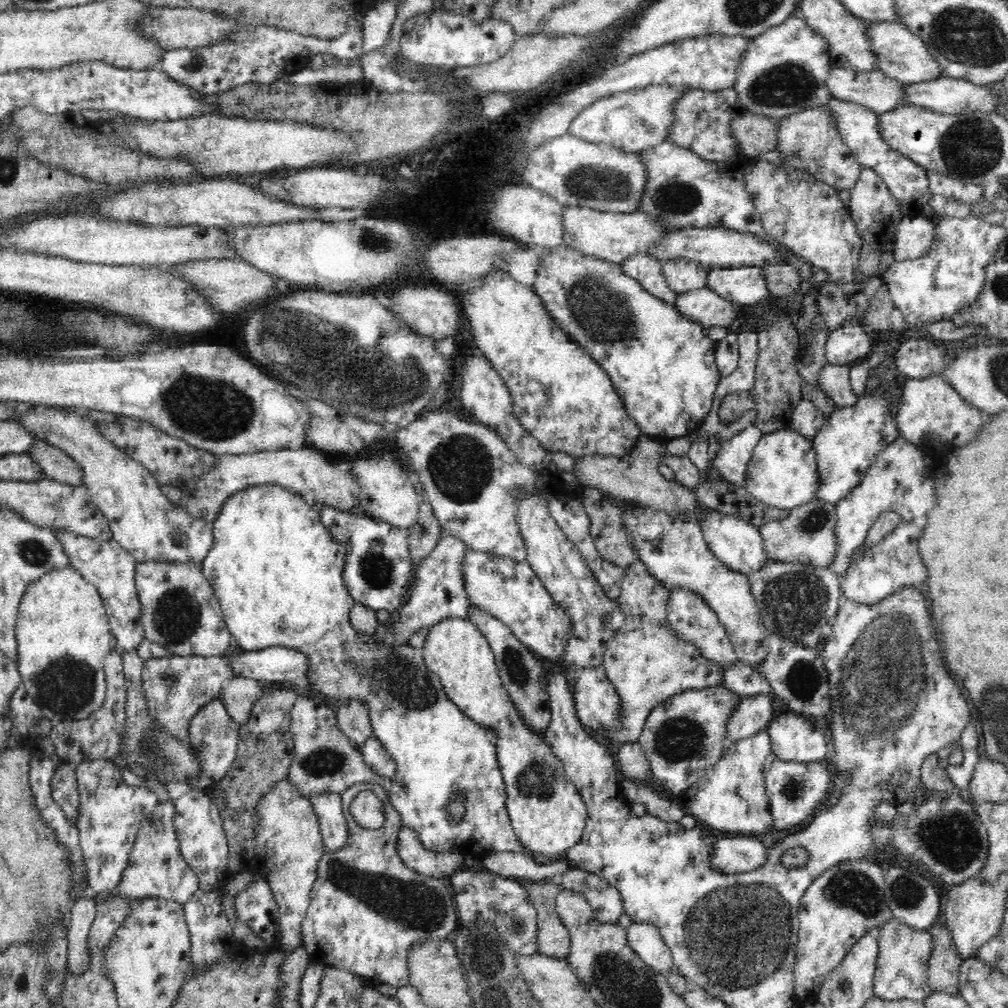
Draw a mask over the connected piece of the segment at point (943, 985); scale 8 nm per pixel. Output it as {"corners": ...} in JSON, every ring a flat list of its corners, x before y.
{"corners":[[940,918,928,928,931,936,932,952,927,972,928,991,938,989,957,990,957,980,963,959,956,950,946,922]]}

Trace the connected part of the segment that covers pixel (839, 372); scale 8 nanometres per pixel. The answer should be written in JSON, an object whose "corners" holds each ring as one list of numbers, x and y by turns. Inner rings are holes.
{"corners":[[851,363,830,364,826,366,822,376,823,392,832,398,839,408,854,406,862,398,862,394,856,394,852,390,852,384,850,384,850,370,852,370,852,367,853,364]]}

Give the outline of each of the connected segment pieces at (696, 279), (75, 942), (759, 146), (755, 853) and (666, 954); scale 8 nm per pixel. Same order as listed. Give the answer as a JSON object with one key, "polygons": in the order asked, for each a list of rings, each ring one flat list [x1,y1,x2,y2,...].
{"polygons":[[[670,260,662,265,662,270,667,285,677,295,700,290,706,286,708,272,696,263]],[[91,897,80,898,70,908,70,930,68,934,68,954,70,967,79,973,87,965,85,954,86,933,96,916,96,904]],[[742,113,729,120,729,136,744,156,757,157,772,152,776,146,775,122,772,118]],[[732,836,712,842,708,861,712,870,721,874,736,874,755,869,766,860,767,850,754,838]],[[632,922,627,930,628,944,656,971,665,974,673,966,673,952,664,933,652,922]]]}

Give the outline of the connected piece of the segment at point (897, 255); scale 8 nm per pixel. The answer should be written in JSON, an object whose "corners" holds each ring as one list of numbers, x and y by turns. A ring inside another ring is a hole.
{"corners":[[921,212,911,216,903,215,897,224,892,257,895,261,919,258,928,250,928,246,932,244,932,238,934,238,934,223,932,218,927,217]]}

